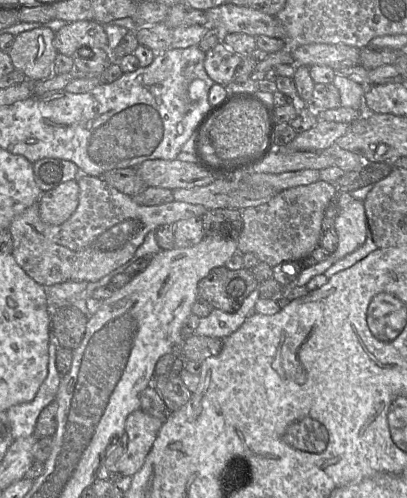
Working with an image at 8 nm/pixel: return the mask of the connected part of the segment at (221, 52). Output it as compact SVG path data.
M221 41L205 53L204 68L214 83L226 86L233 81L242 59Z

